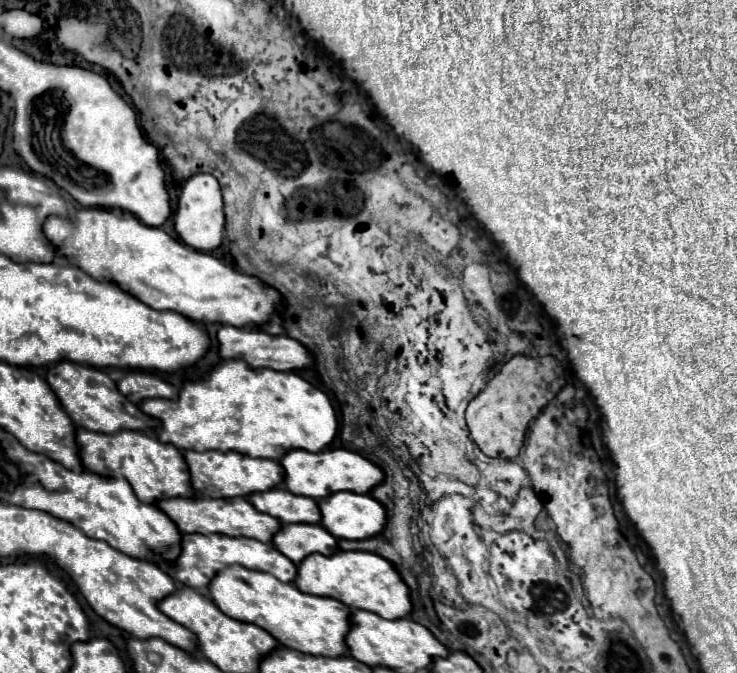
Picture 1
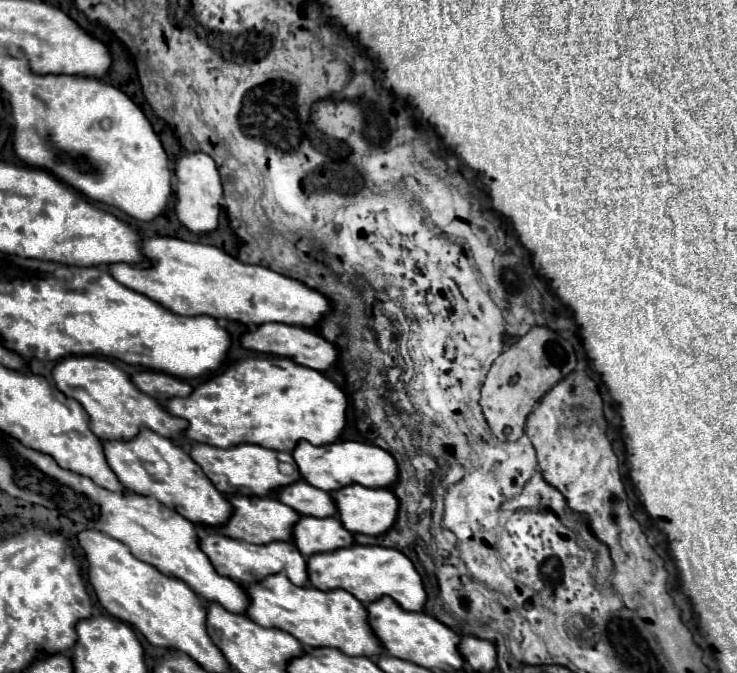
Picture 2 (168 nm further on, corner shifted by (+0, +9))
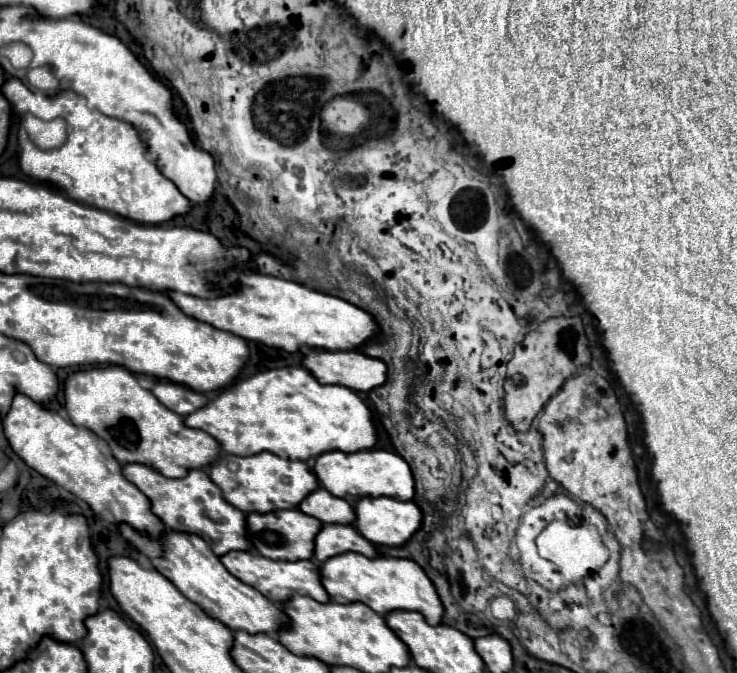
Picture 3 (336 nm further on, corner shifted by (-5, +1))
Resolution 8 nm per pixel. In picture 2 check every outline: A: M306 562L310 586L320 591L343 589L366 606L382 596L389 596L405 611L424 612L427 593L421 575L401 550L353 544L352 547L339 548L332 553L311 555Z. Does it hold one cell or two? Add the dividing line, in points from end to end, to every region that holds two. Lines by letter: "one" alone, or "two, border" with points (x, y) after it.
A: one

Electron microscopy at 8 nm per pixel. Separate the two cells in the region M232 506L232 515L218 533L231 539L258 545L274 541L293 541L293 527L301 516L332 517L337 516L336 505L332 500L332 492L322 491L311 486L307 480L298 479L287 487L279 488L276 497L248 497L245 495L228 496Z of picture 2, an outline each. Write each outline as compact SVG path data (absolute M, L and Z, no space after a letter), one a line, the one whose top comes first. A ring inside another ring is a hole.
M304 478L298 479L287 487L279 488L276 498L302 516L319 518L337 516L332 492L313 487Z
M245 495L228 496L232 506L232 515L218 533L227 535L231 539L245 541L258 545L273 543L274 541L293 541L293 527L301 518L301 514L281 503L276 497L248 497Z

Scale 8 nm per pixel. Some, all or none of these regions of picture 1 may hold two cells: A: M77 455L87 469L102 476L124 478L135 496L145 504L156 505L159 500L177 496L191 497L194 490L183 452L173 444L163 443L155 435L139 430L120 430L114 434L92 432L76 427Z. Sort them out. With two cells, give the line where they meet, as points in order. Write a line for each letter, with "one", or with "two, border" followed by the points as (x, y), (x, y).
A: one

